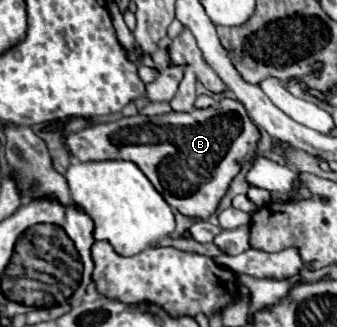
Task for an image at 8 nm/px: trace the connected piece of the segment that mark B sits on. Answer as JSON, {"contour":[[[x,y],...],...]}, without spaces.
{"contour":[[[222,98],[208,108],[192,112],[170,112],[160,116],[136,114],[118,122],[94,124],[66,140],[68,150],[80,162],[88,160],[130,160],[134,162],[162,198],[180,214],[210,218],[230,182],[242,168],[242,158],[256,152],[260,130],[248,110],[236,98]]]}

